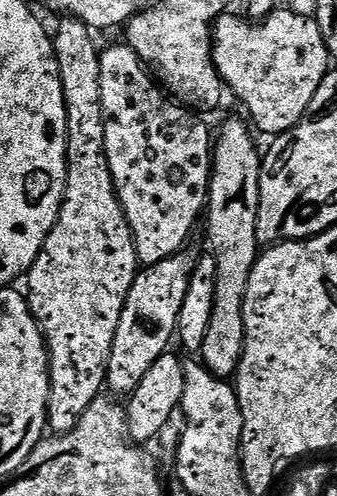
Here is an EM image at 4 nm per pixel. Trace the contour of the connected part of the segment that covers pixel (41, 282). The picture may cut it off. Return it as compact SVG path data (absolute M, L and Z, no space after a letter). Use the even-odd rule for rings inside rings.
M68 16L61 18L59 32L53 37L53 51L59 64L59 76L63 84L63 100L67 108L67 128L69 129L69 139L67 140L67 180L65 181L65 198L61 202L61 211L57 217L57 223L51 228L35 264L30 268L27 281L29 281L29 290L27 297L31 312L37 317L37 323L41 326L41 333L45 335L45 344L49 348L49 421L47 423L50 431L58 435L67 433L71 428L75 428L77 419L91 403L102 393L103 387L107 382L107 371L109 368L109 357L111 348L115 340L115 328L119 328L119 316L123 312L123 304L127 300L127 292L131 292L131 284L137 279L139 263L137 261L137 249L133 243L133 233L125 219L125 213L121 207L121 202L115 192L115 184L111 176L111 168L107 164L105 155L105 121L103 120L103 104L101 103L101 81L99 80L99 60L101 59L101 50L99 46L93 43L95 38L94 31L84 26L77 18Z

